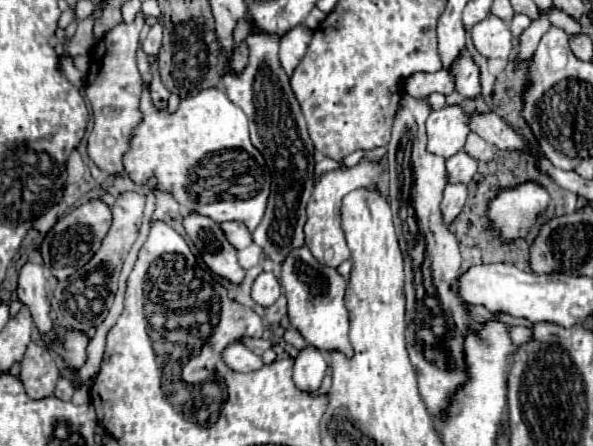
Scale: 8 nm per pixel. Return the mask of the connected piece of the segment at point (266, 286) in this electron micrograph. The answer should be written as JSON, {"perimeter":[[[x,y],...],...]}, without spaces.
{"perimeter":[[[262,272],[256,278],[254,286],[252,286],[252,298],[254,298],[254,302],[258,302],[264,308],[272,306],[278,300],[280,294],[282,294],[280,292],[280,282],[274,276],[274,272]]]}

